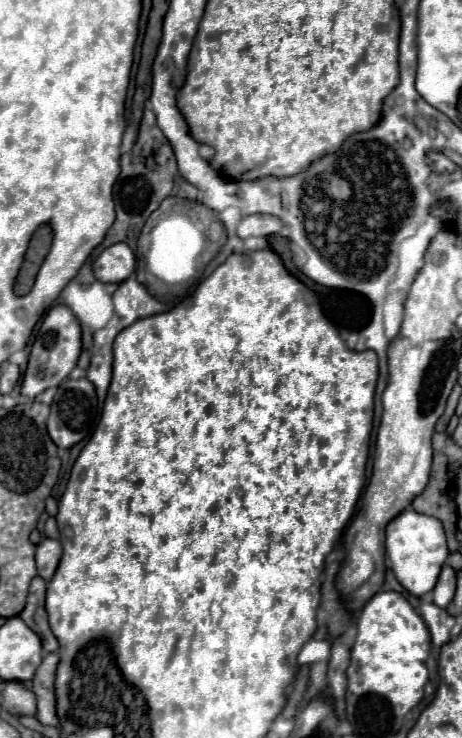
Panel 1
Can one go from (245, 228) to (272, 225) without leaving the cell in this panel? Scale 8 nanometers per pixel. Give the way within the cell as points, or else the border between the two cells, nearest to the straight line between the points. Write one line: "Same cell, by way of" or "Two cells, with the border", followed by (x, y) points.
Same cell, by way of (259, 230)

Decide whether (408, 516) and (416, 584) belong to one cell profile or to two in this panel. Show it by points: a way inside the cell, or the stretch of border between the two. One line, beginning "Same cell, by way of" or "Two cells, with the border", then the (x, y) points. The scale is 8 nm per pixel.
Same cell, by way of (410, 535), (414, 557), (418, 584)

